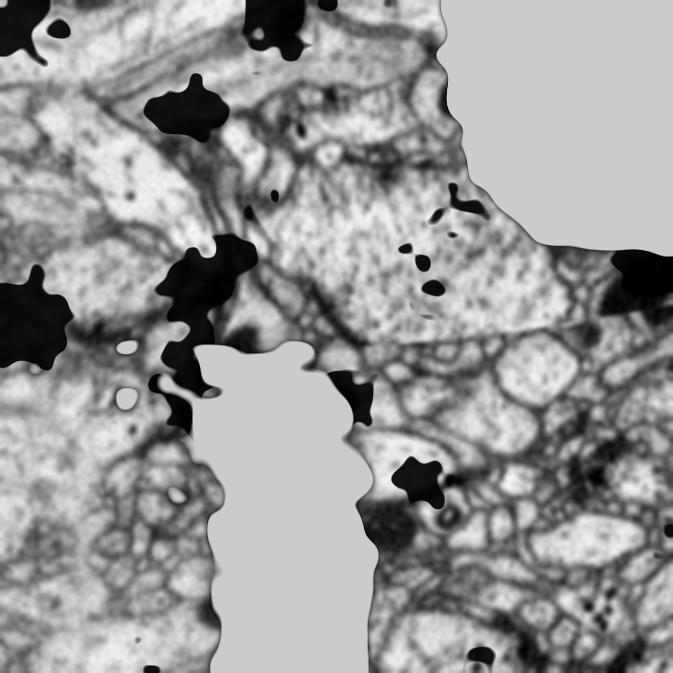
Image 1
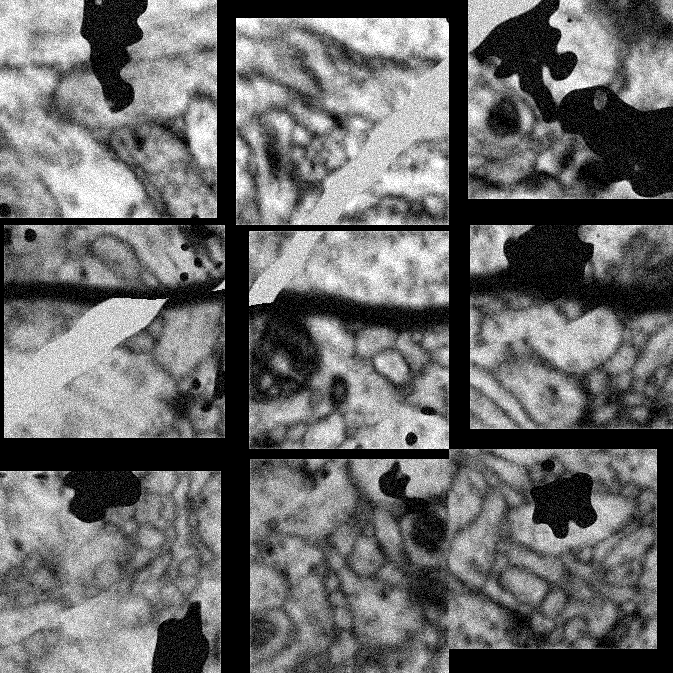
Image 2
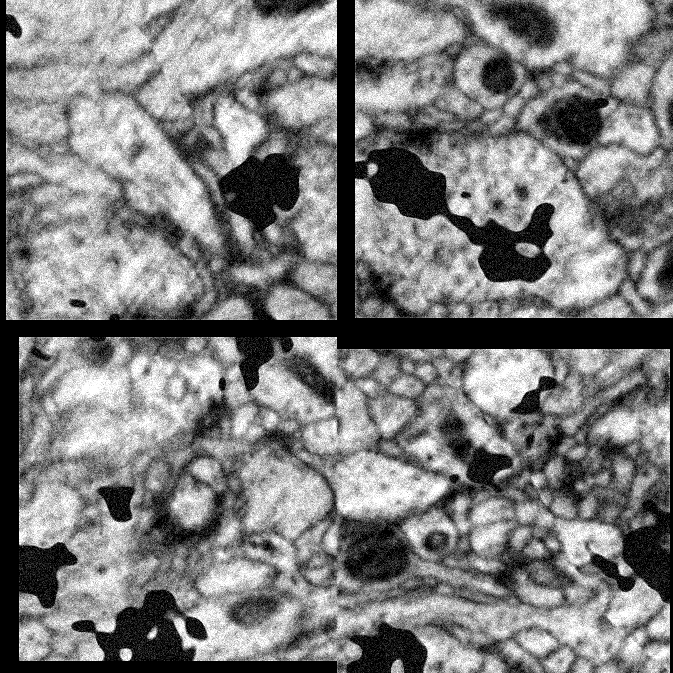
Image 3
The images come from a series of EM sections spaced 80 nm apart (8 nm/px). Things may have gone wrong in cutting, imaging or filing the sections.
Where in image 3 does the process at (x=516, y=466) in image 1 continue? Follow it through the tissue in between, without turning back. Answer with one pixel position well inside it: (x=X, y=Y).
(x=501, y=508)

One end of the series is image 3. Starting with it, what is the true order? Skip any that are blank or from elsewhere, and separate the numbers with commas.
3, 1, 2

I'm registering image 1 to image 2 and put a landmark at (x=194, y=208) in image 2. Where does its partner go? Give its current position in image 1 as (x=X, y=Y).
(x=228, y=187)

